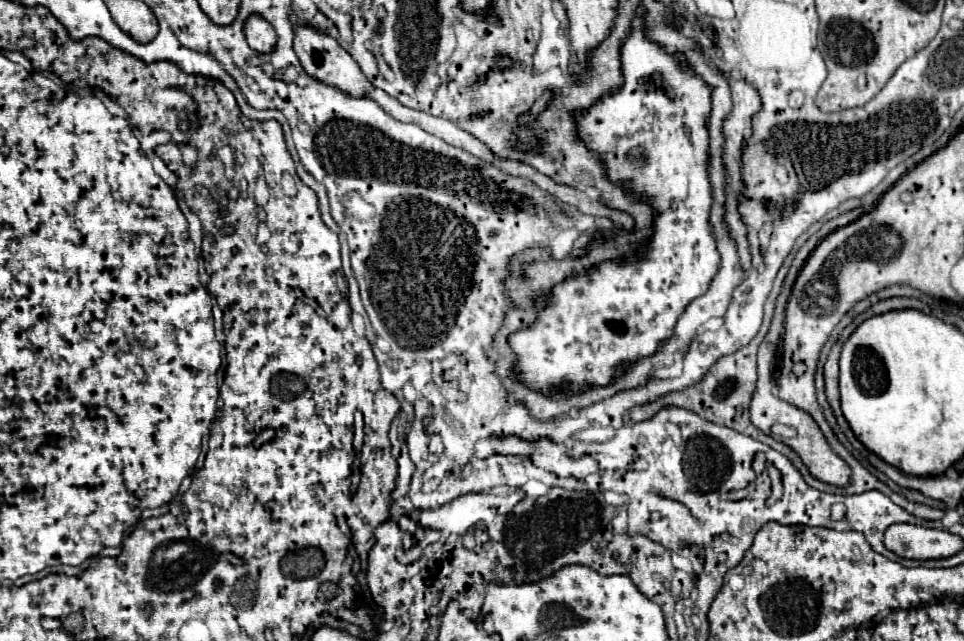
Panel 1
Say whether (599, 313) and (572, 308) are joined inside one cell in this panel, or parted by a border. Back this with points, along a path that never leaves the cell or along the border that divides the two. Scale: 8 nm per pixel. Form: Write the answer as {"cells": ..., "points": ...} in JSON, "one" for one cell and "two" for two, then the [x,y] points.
{"cells":"one","points":[[586,313]]}

